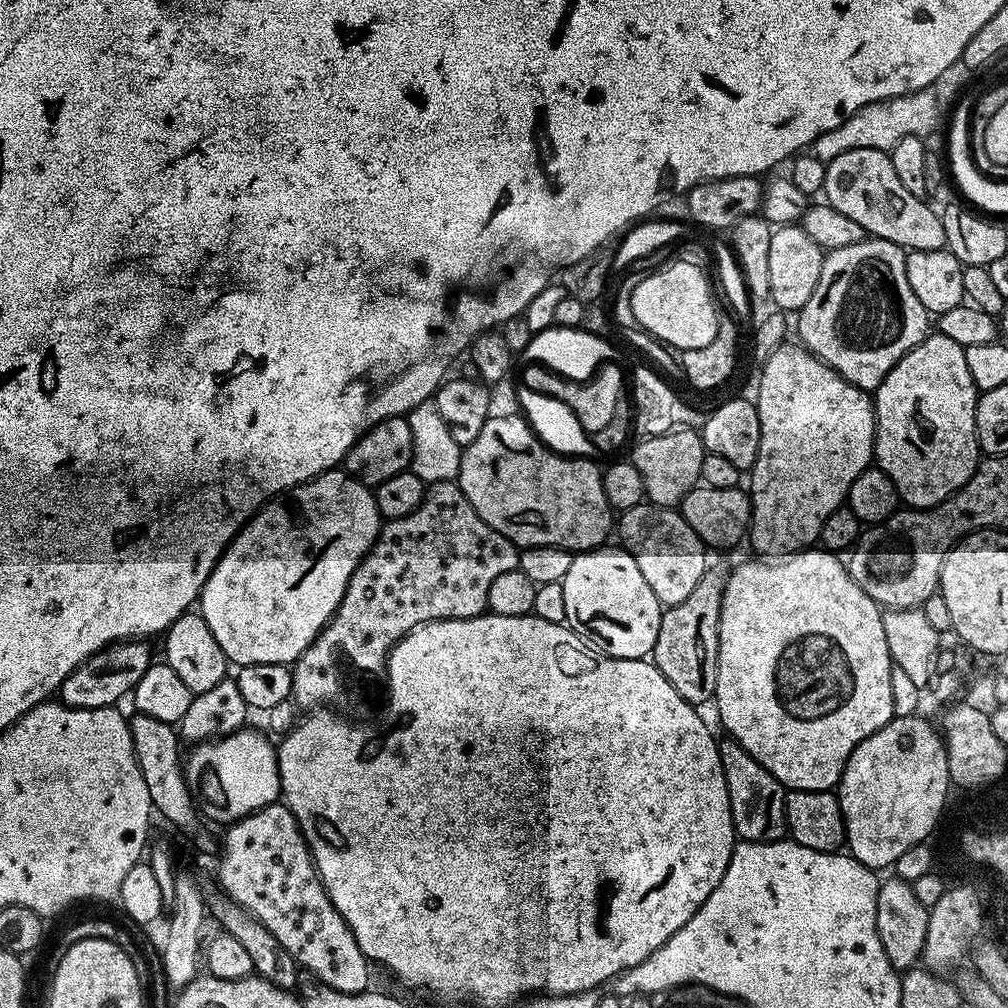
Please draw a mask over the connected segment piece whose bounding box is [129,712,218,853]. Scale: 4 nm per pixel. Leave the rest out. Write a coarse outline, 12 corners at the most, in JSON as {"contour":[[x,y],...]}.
{"contour":[[136,712],[135,758],[160,812],[202,851],[215,840],[200,828],[178,754],[177,729]]}

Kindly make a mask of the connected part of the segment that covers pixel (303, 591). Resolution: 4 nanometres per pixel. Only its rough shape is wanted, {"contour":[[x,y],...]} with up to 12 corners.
{"contour":[[343,470],[273,499],[200,591],[233,665],[295,664],[380,533]]}

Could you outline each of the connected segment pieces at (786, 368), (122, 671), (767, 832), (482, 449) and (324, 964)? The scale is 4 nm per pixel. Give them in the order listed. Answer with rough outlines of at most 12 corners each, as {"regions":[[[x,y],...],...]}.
{"regions":[[[807,348],[754,395],[750,540],[819,541],[873,463],[873,397]],[[143,639],[109,644],[62,682],[67,708],[111,708],[154,662]],[[719,741],[740,840],[783,840],[783,784]],[[489,416],[458,483],[521,549],[599,549],[601,469]],[[287,804],[227,825],[219,891],[305,973],[365,991],[370,962]]]}

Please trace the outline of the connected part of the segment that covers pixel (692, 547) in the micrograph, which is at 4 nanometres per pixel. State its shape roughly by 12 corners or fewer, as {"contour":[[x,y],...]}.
{"contour":[[679,511],[619,513],[623,551],[664,606],[698,586],[709,557]]}

